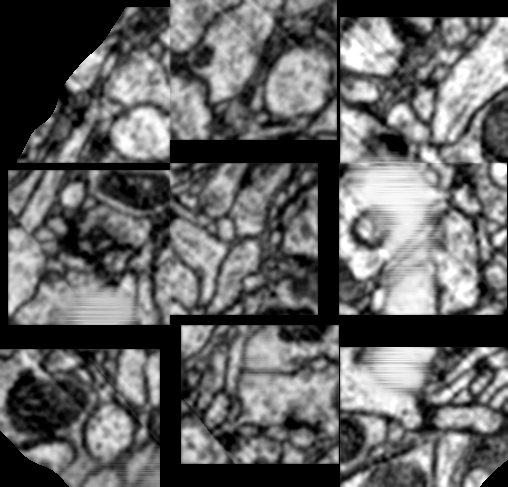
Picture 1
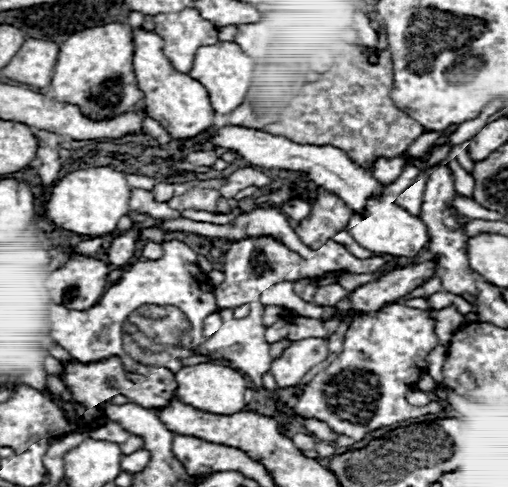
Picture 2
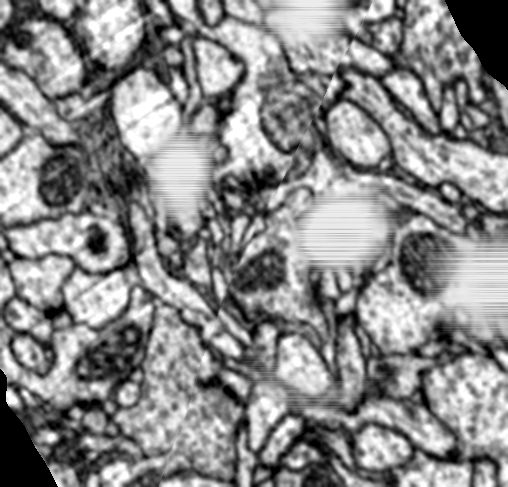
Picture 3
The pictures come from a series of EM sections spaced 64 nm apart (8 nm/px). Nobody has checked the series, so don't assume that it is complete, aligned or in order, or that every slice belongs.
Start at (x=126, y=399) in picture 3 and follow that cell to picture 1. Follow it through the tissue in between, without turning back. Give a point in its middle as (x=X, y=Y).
(x=72, y=195)

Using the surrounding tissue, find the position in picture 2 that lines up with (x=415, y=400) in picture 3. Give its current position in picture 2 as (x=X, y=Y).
(x=471, y=317)

